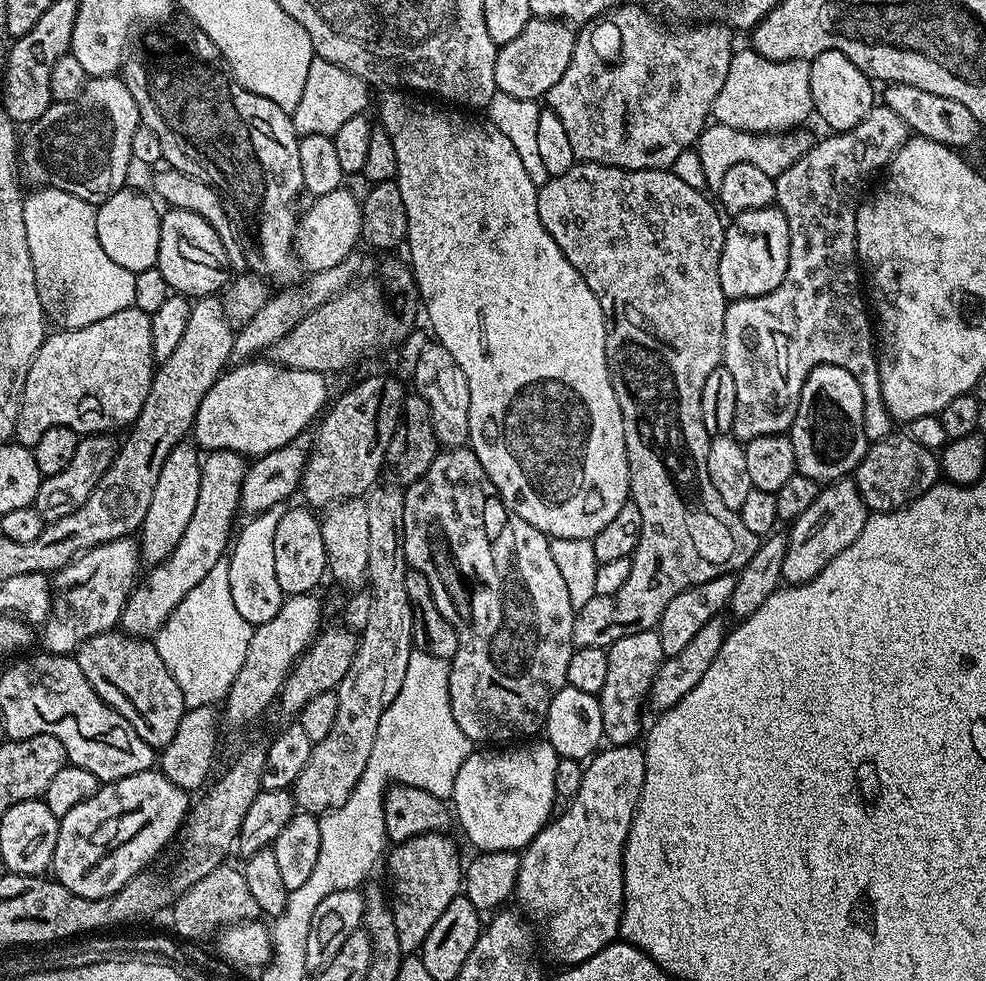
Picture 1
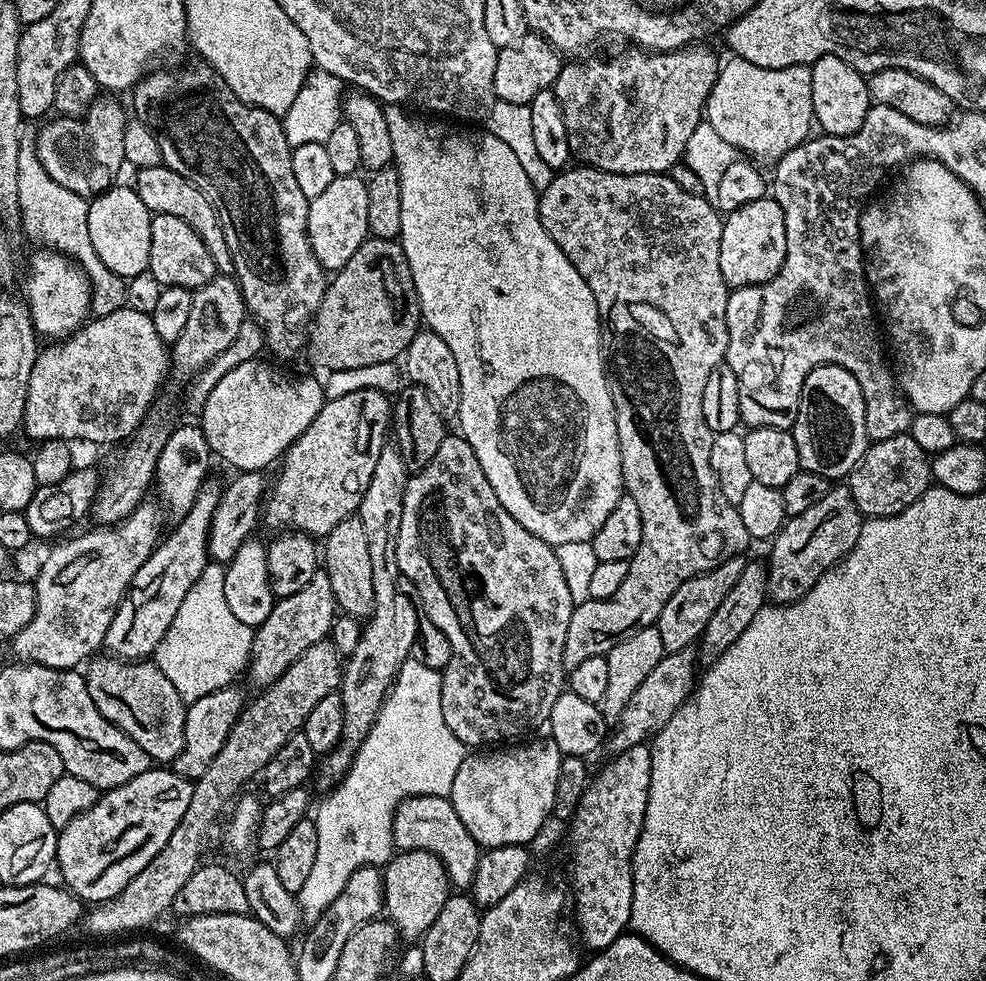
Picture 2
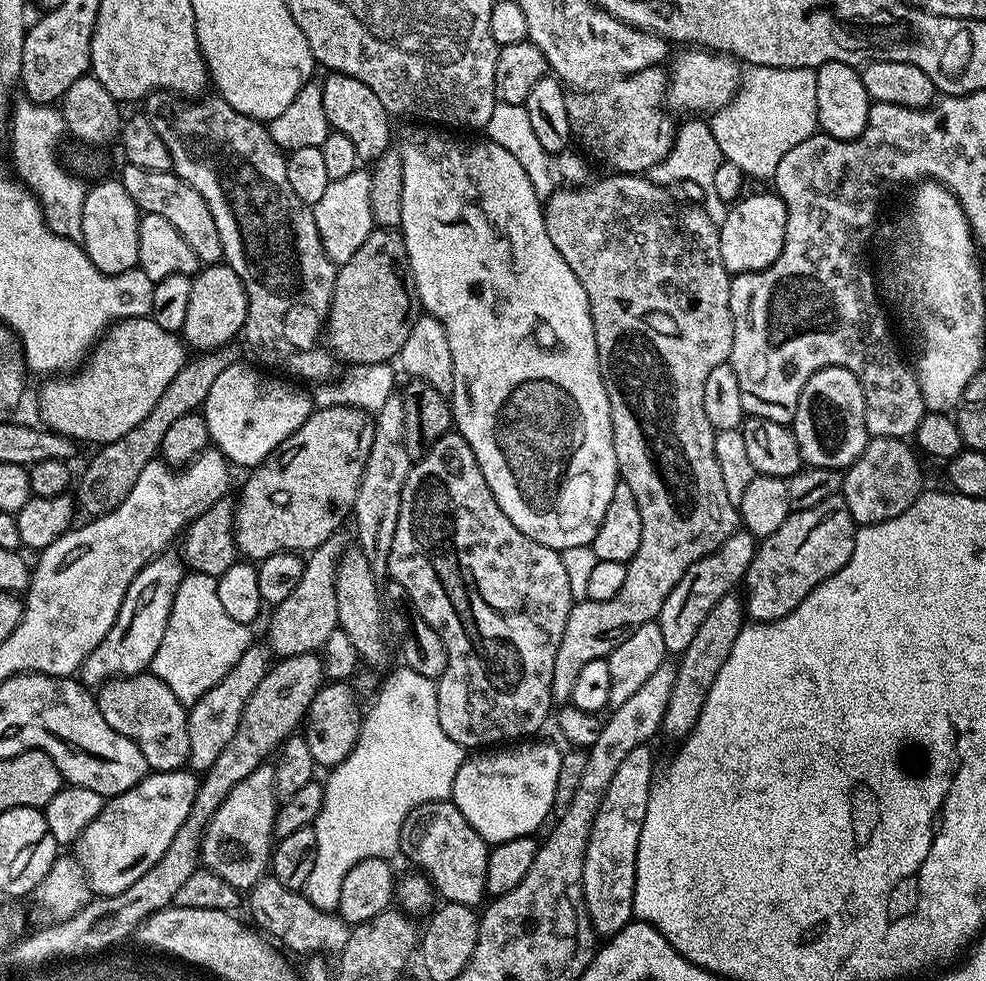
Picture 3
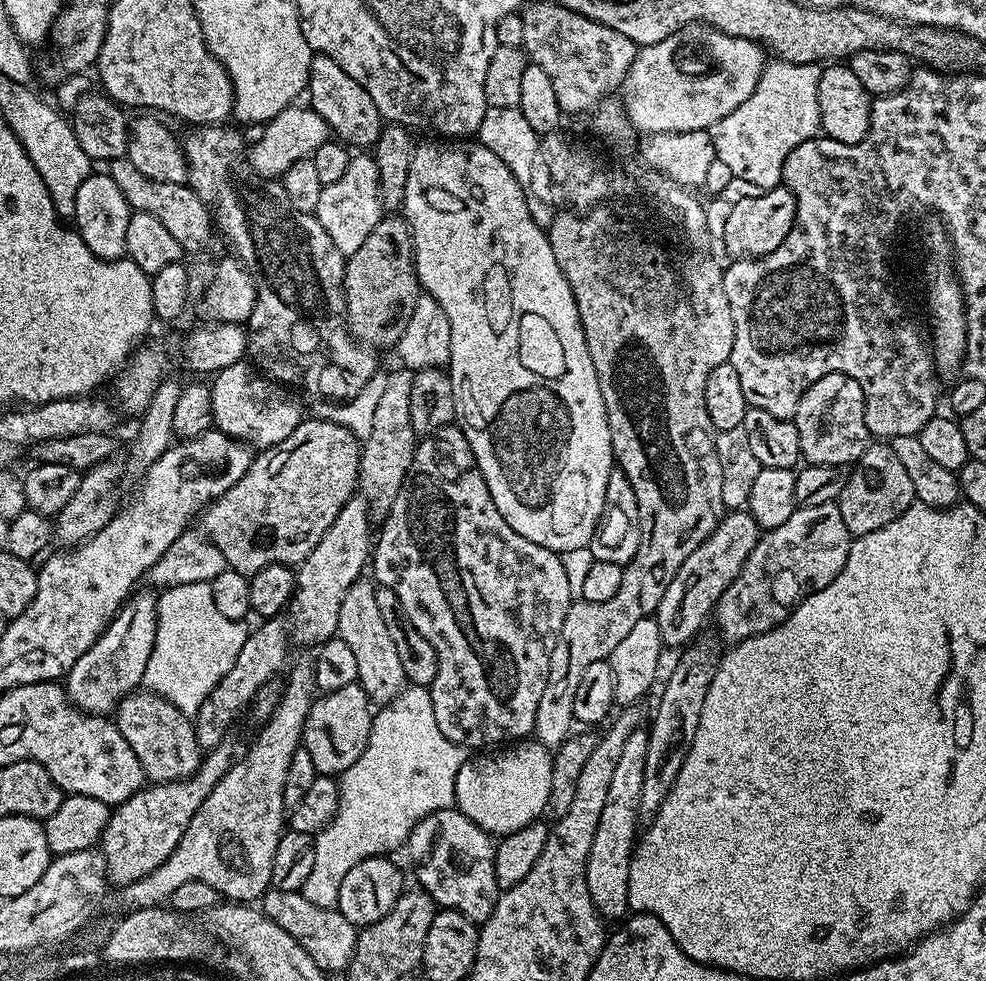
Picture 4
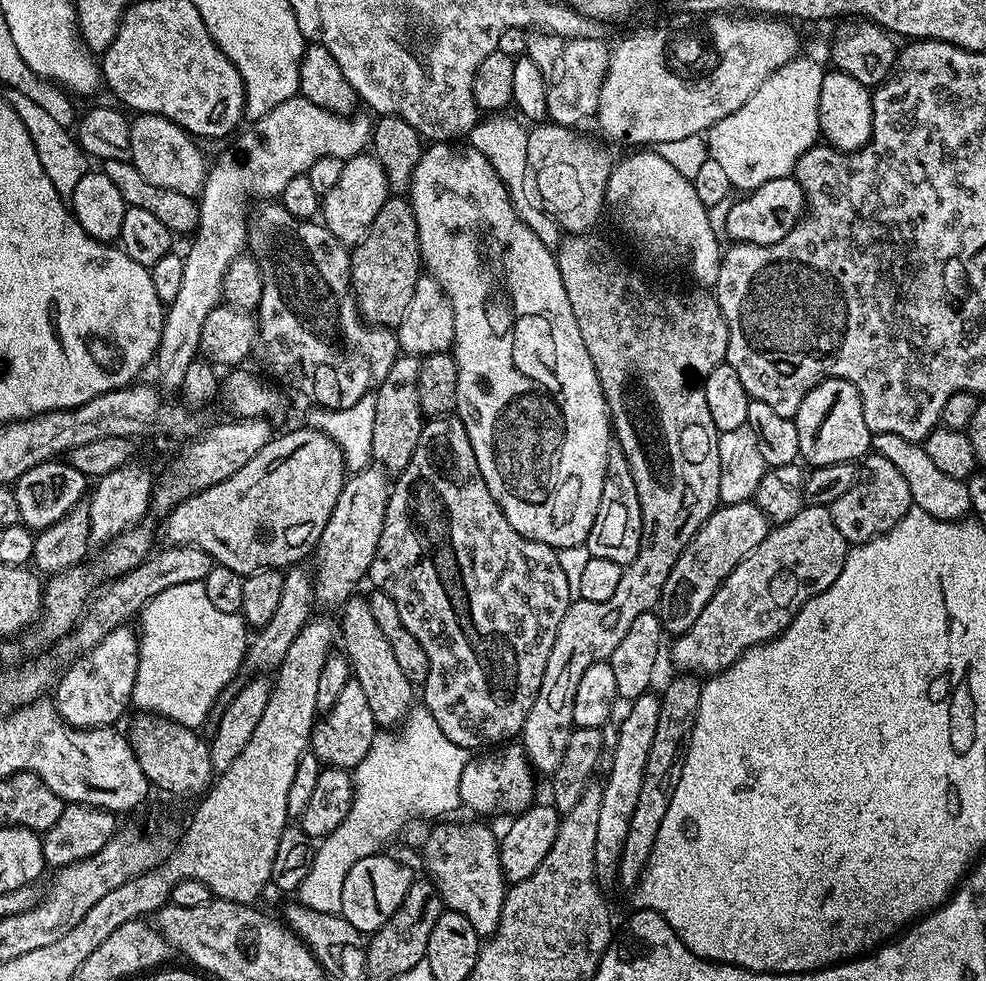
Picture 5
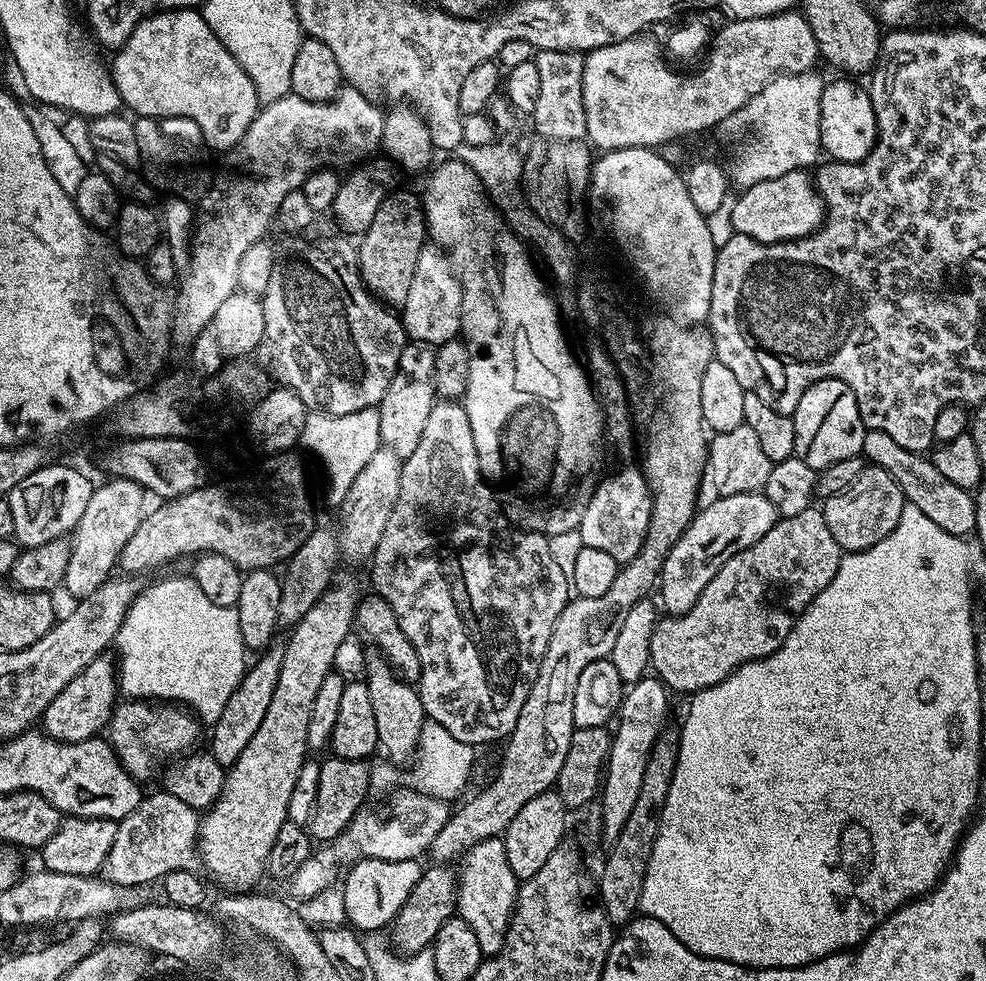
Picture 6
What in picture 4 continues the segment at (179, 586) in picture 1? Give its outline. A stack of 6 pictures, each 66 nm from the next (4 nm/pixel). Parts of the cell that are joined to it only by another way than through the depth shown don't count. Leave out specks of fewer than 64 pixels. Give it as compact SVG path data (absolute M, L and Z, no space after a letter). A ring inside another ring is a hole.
M152 590L140 591L133 591L94 646L90 646L90 650L86 650L86 654L82 654L82 658L78 658L78 662L74 662L68 671L68 699L82 712L90 712L93 716L111 713L123 696L137 691L143 685L146 662L150 662L150 650L154 648L156 637L158 596Z

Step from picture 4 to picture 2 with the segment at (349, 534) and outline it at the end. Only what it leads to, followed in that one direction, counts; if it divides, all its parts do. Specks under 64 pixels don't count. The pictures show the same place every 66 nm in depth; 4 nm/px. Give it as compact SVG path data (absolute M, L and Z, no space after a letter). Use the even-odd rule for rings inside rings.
M317 570L314 578L298 590L298 594L279 597L273 603L270 610L270 618L262 622L260 627L255 629L252 638L252 655L248 658L246 677L256 690L263 690L273 684L282 674L286 674L288 667L314 642L325 639L332 631L332 621L336 619L338 609L334 590L330 590L330 578L323 572Z

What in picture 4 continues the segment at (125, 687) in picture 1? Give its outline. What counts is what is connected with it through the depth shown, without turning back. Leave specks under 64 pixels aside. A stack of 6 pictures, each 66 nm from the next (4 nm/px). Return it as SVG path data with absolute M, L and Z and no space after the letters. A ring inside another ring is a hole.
M147 690L123 696L114 709L116 728L130 742L145 777L153 784L186 780L200 768L202 749L196 737L196 725L170 702Z

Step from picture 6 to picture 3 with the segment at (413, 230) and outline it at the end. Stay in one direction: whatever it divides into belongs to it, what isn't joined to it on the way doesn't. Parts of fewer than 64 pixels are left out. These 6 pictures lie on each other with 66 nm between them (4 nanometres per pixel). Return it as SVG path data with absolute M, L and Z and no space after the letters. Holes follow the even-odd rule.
M376 228L350 260L339 265L328 311L326 344L337 361L345 360L351 366L386 364L399 357L420 315L403 235L395 228Z

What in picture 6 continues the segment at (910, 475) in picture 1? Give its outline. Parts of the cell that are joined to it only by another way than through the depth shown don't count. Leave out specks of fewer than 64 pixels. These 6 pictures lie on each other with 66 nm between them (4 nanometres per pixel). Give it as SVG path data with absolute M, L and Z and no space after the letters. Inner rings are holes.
M875 466L865 467L864 473L844 492L827 497L822 511L834 542L838 542L841 553L861 552L886 538L902 518L906 501L898 482L886 474L886 470Z

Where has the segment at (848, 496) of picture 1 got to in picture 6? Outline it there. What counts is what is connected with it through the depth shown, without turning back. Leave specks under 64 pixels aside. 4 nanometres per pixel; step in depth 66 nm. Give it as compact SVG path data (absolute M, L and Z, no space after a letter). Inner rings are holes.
M813 506L802 510L802 514L794 514L793 516L785 516L777 519L774 527L770 530L766 530L766 534L762 534L762 538L758 538L758 542L754 542L754 546L750 546L746 550L734 554L734 558L730 558L726 562L726 566L722 566L722 570L718 570L718 574L714 574L710 586L706 586L706 590L702 590L698 602L694 602L694 606L689 612L682 616L668 616L657 623L654 634L650 640L650 658L652 659L650 665L651 671L664 683L664 687L671 690L673 693L688 692L687 694L695 694L706 690L710 686L714 686L718 682L722 682L734 670L738 670L751 660L761 660L770 654L774 654L774 650L778 650L783 646L784 640L796 624L796 619L803 614L808 603L810 603L819 592L826 590L826 586L830 586L834 574L838 574L841 555L842 553L838 542L834 542L834 534L830 534L830 526L826 526L826 518L819 507Z

